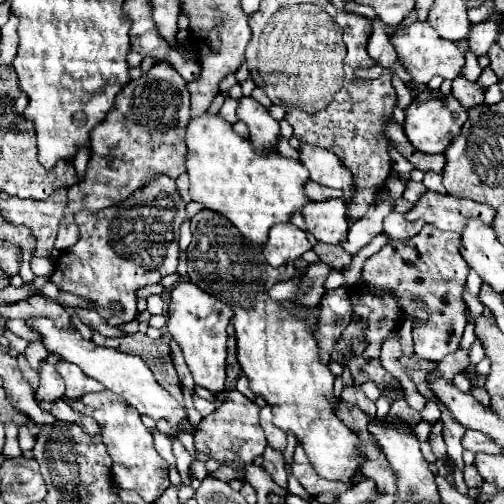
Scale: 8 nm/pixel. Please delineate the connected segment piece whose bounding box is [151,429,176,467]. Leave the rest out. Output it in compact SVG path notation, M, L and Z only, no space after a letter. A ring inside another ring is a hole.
M157 429L153 430L154 445L160 456L168 463L168 465L176 467L176 460L172 453L172 438L162 434Z

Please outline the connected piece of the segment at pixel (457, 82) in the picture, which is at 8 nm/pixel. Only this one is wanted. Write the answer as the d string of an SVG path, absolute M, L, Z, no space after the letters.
M458 75L452 81L452 95L460 99L460 103L464 105L466 111L470 111L472 107L476 107L484 101L484 93L480 91L480 85L466 81L462 75Z

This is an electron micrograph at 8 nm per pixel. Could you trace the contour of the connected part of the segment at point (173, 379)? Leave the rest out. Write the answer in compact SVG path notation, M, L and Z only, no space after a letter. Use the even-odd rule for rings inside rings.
M94 333L92 339L96 345L104 345L104 347L112 347L116 351L122 353L130 353L130 355L138 355L146 361L146 365L152 369L156 381L170 391L172 395L180 395L180 387L178 387L178 375L176 369L172 365L172 357L170 357L170 347L162 341L162 339L150 339L148 335L136 333L136 335L126 335L122 339L106 339L100 333Z

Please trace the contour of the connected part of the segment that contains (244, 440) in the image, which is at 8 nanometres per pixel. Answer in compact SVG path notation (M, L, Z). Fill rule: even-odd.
M236 389L228 391L224 403L204 417L198 425L198 431L194 433L194 445L196 451L206 453L208 457L216 459L218 463L232 463L232 465L248 465L254 461L254 457L262 455L266 449L266 435L258 423L258 405L238 393Z

